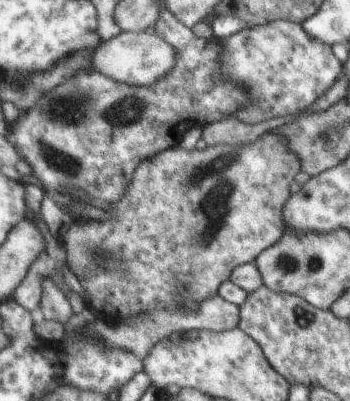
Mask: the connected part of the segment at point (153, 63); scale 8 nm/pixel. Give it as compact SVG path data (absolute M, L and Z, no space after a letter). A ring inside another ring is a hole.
M140 30L121 32L111 40L106 40L91 55L91 65L114 78L117 82L130 86L151 86L158 78L166 75L175 64L174 48L159 35Z

